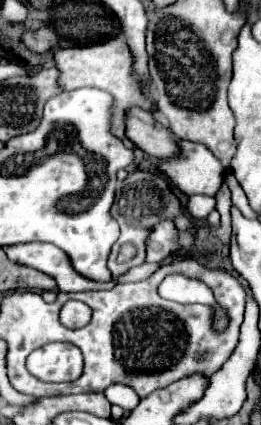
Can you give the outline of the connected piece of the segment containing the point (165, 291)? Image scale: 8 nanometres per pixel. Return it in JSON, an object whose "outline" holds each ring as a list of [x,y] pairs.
{"outline":[[[169,274],[158,286],[158,294],[166,300],[174,300],[180,304],[210,306],[216,312],[214,322],[218,322],[218,318],[224,320],[224,314],[218,310],[218,302],[216,302],[212,290],[200,280],[192,280],[192,278],[186,278],[182,274]]]}

